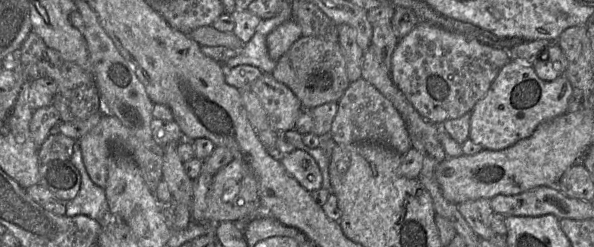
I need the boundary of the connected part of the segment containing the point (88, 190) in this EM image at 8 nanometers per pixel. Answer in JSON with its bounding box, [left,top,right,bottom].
[66,141,108,223]

